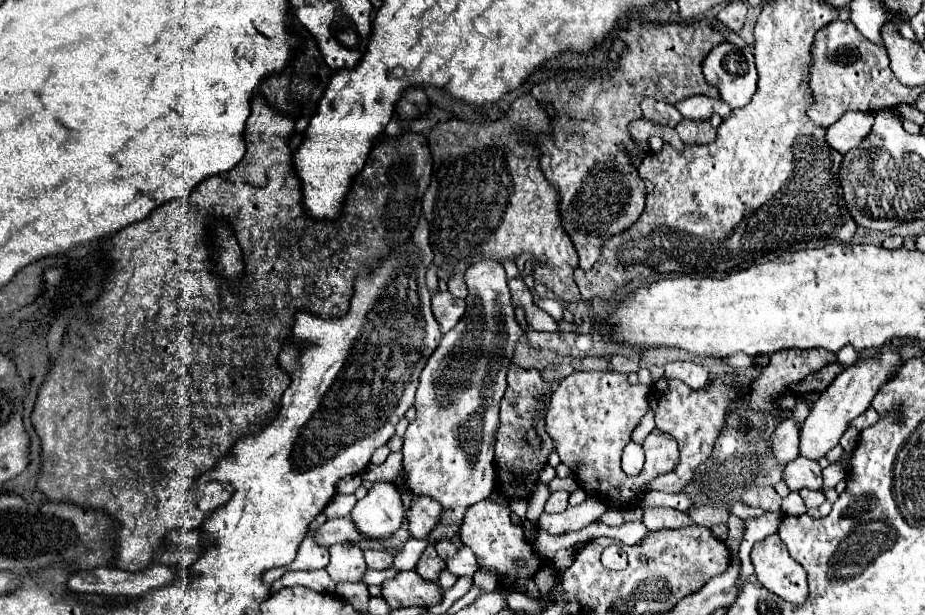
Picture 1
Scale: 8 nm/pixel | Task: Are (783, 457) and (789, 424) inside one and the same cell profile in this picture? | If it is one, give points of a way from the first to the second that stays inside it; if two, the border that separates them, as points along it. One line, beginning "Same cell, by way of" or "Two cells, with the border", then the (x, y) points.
Same cell, by way of (786, 454)

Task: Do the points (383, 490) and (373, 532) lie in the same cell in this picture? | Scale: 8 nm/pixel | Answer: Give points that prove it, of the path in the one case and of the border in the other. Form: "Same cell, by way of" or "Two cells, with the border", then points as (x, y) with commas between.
Same cell, by way of (373, 509)

